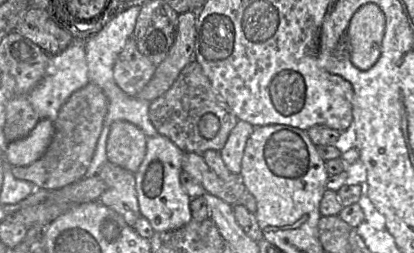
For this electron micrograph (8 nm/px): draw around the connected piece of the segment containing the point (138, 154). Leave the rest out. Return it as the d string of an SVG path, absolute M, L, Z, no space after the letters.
M115 121L106 144L108 162L135 173L145 157L146 143L147 136L140 128L128 121Z

